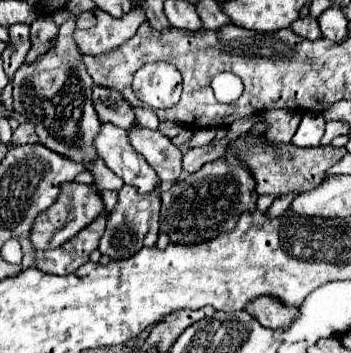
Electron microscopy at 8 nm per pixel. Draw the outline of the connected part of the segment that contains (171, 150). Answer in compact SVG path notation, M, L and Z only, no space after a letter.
M138 124L128 132L128 136L134 150L146 158L162 182L176 182L180 178L182 152L170 138L166 138L160 130L148 130Z

